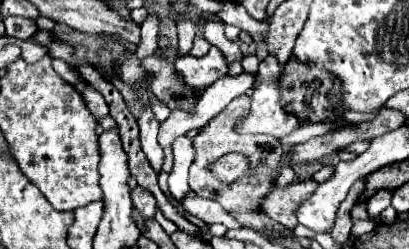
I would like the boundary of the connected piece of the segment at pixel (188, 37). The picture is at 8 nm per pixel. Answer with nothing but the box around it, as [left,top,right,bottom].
[177,20,195,56]

